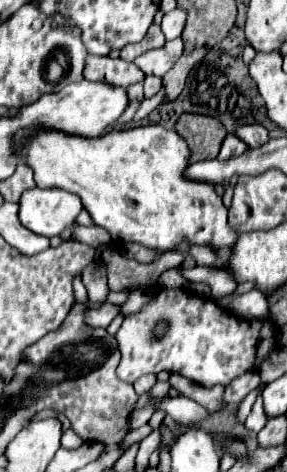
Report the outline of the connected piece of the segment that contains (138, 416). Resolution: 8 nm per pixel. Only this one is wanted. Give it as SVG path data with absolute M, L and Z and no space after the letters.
M155 405L135 410L132 413L131 418L128 422L128 427L130 428L130 430L137 429L147 424L152 415L156 412L156 410L157 406Z

